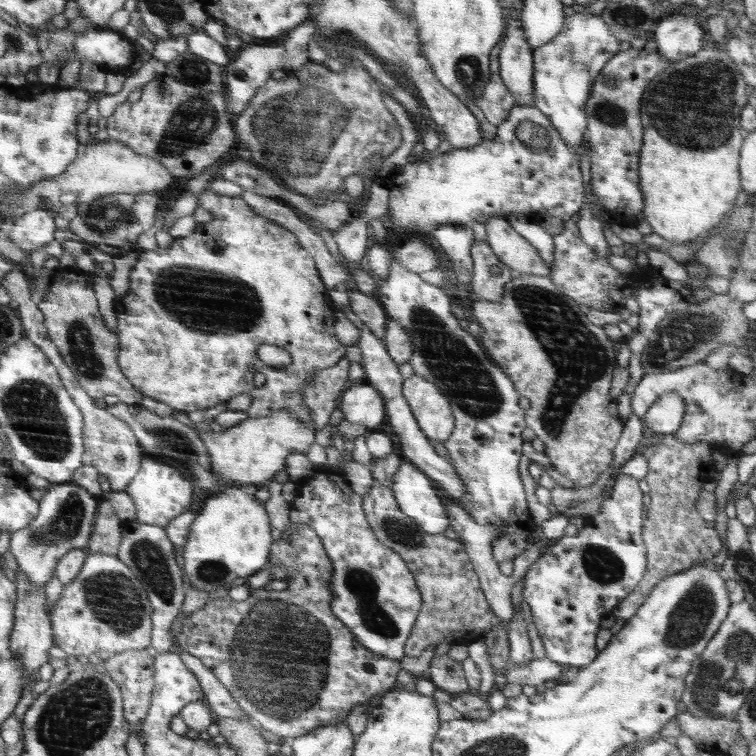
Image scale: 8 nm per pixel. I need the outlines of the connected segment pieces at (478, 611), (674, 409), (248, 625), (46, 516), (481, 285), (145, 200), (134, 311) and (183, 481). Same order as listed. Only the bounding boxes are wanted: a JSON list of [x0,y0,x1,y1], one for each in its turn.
[[363,481,497,658],[642,392,686,435],[175,521,402,739],[10,482,101,588],[470,238,514,302],[71,192,158,258],[116,187,346,429],[128,454,192,528]]

